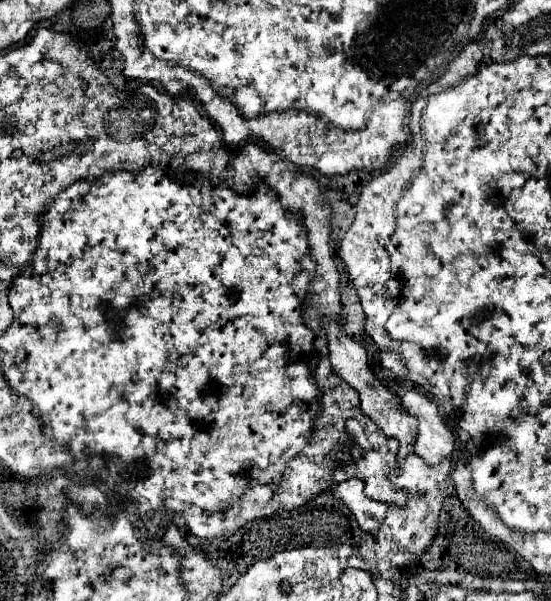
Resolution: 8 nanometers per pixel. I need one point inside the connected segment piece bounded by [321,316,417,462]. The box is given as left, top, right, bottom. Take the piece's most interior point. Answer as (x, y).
(348, 358)

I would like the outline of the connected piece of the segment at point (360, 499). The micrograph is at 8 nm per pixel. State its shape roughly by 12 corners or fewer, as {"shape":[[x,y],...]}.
{"shape":[[363,480],[337,482],[329,492],[373,534],[373,520],[385,518],[387,504],[363,494]]}

